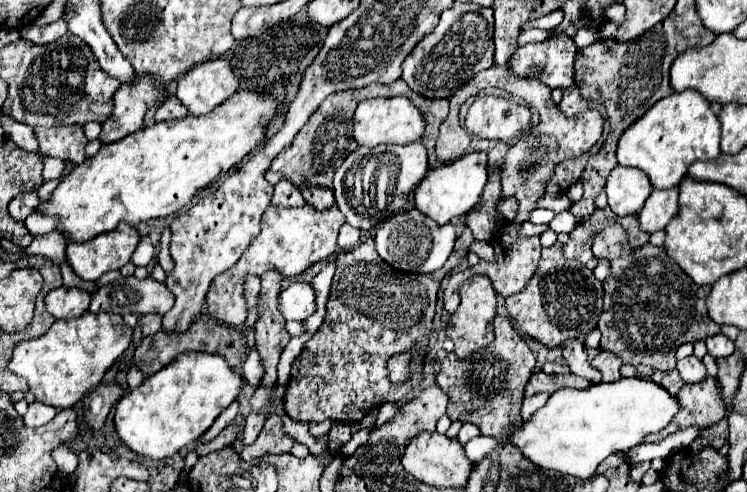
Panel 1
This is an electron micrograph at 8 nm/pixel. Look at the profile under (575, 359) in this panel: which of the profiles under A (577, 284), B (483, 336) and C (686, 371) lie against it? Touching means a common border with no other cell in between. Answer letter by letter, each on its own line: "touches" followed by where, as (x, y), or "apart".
A: touches (572, 338)
B: apart
C: apart

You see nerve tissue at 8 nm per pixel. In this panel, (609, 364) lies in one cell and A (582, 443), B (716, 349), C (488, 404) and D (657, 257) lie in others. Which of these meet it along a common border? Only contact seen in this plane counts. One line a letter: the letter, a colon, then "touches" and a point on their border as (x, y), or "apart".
A: touches (611, 381)
B: apart
C: apart
D: touches (614, 353)

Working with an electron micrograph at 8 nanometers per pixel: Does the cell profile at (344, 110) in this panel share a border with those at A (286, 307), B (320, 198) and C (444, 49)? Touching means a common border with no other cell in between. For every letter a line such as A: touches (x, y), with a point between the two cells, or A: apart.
A: apart
B: touches (315, 185)
C: touches (421, 94)

